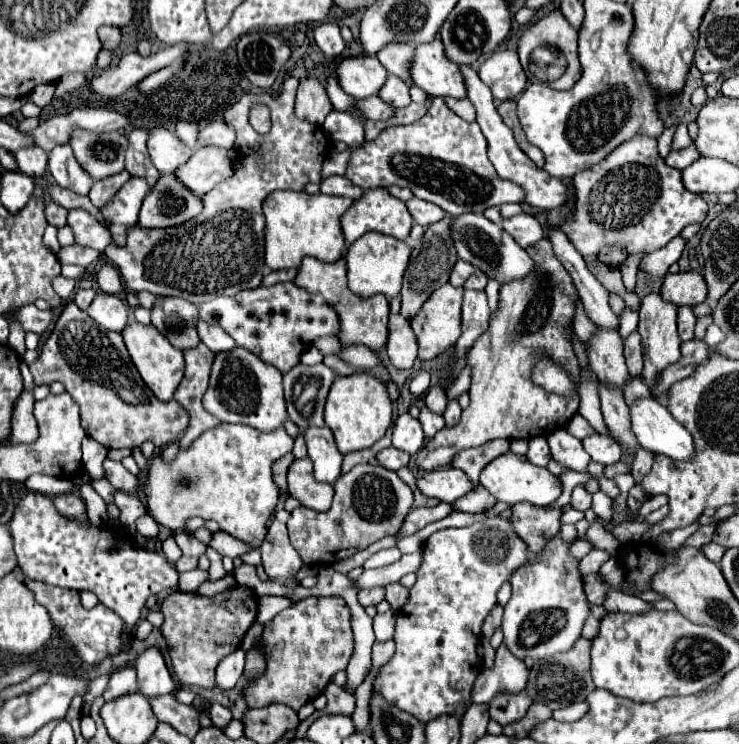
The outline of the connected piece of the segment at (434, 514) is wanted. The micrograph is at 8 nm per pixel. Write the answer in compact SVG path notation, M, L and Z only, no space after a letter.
M439 503L437 507L419 507L419 509L409 511L401 529L399 529L399 533L397 533L397 539L413 535L419 529L423 529L427 523L439 521L439 519L447 517L449 513L453 513L453 507L449 503Z

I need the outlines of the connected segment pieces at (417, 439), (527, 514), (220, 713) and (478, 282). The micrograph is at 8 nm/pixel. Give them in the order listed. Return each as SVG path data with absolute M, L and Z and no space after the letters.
M409 413L399 415L395 427L393 427L393 447L415 455L425 443L425 435L421 429L421 423L413 419Z
M513 505L513 515L511 515L511 525L515 529L515 533L525 541L527 551L531 555L541 553L541 549L545 549L547 541L553 539L559 529L561 517L561 509L543 509L543 507L535 507L535 505Z
M211 703L209 709L207 709L207 715L209 715L209 719L213 721L215 727L225 727L227 721L231 719L231 711L227 707L219 705L219 703Z
M479 269L465 281L465 289L473 289L473 291L483 291L485 289L485 285L487 285L487 277L485 277L485 273L481 273Z

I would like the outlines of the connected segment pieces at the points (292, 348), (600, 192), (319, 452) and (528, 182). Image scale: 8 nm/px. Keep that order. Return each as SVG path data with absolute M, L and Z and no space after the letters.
M291 281L275 283L271 287L243 289L231 297L215 297L199 307L199 317L225 329L239 347L249 349L281 373L289 373L299 365L307 345L315 339L339 333L339 317L321 293L307 293Z
M635 137L619 145L609 159L573 177L575 211L571 219L555 225L583 255L599 255L603 247L617 247L627 255L653 253L677 237L691 221L707 217L707 203L701 195L681 185L681 173L659 157L657 141Z
M307 429L305 431L309 459L313 461L313 475L321 483L335 483L341 475L343 453L337 449L333 433L325 429Z
M461 67L461 71L465 71L465 81L467 81L467 99L475 105L477 109L477 123L489 143L487 151L489 151L489 159L495 167L495 171L499 173L499 177L503 179L509 179L517 185L521 185L527 193L527 203L535 205L535 207L541 207L541 209L555 209L559 205L565 203L567 199L567 187L555 179L555 177L549 177L543 169L539 169L537 165L533 165L533 161L523 153L523 149L517 145L517 141L513 139L513 133L511 129L503 123L501 115L497 113L497 107L493 103L493 95L489 91L489 87L479 79L479 75L471 69L471 67Z

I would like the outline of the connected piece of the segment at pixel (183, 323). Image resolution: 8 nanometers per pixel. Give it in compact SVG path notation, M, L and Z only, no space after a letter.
M157 297L151 309L151 323L179 349L197 345L197 307L177 297Z

